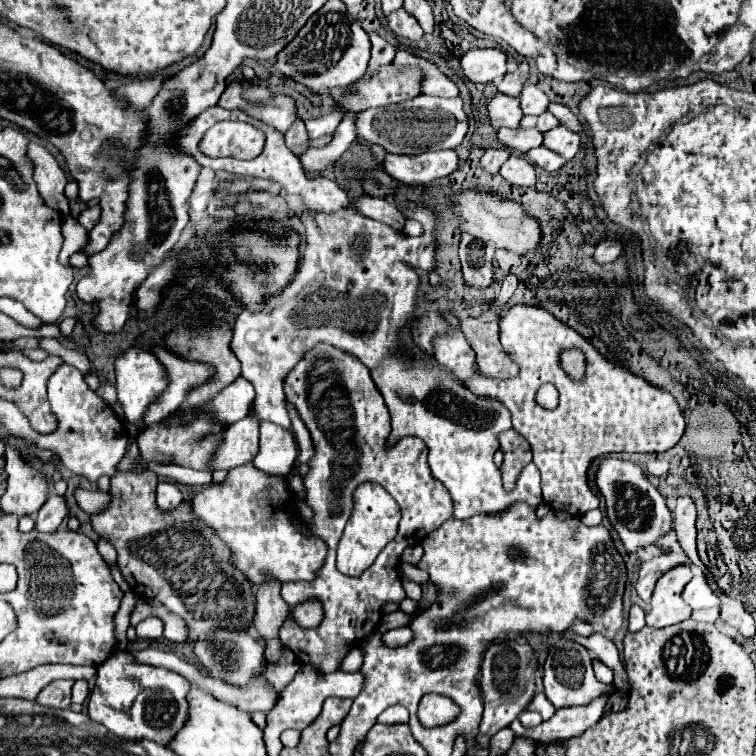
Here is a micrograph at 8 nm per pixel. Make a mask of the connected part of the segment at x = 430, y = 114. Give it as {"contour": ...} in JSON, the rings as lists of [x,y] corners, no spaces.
{"contour":[[[418,95],[408,99],[408,103],[396,103],[392,107],[376,107],[366,109],[358,115],[358,139],[380,145],[386,153],[394,155],[422,155],[428,151],[440,149],[456,149],[466,131],[468,117],[462,111],[462,99],[444,99],[444,97],[428,97]]]}

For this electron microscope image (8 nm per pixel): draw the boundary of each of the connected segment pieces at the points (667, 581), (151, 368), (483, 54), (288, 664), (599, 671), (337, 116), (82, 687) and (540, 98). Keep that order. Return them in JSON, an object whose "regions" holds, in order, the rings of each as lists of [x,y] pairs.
{"regions":[[[[676,565],[670,571],[666,571],[654,587],[652,593],[652,609],[646,615],[646,623],[650,627],[668,627],[676,625],[690,617],[692,609],[682,601],[682,589],[692,579],[692,565]]],[[[130,347],[116,357],[116,389],[118,389],[118,403],[122,405],[124,417],[132,423],[138,423],[148,403],[152,403],[166,387],[166,371],[156,361],[154,355],[137,347]]],[[[470,49],[460,59],[462,75],[468,77],[472,83],[494,83],[502,81],[506,69],[506,55],[500,49]]],[[[286,649],[284,659],[280,659],[280,663],[276,663],[276,665],[270,665],[270,669],[266,673],[266,679],[274,685],[276,693],[282,693],[284,687],[288,687],[292,683],[296,671],[298,671],[296,655],[292,655],[292,651]]],[[[594,659],[592,663],[594,663],[594,673],[596,673],[596,679],[598,679],[600,683],[612,685],[614,678],[612,669],[610,669],[610,667],[606,667],[604,663],[600,663],[598,659]]],[[[336,107],[330,115],[326,115],[326,117],[318,117],[318,119],[308,119],[306,121],[306,131],[308,131],[308,135],[314,139],[314,137],[322,137],[322,135],[332,135],[334,131],[336,131],[336,127],[338,127],[338,121],[342,121],[342,117],[344,117],[344,109],[340,109],[340,107]]],[[[76,681],[72,687],[72,703],[84,703],[86,697],[88,697],[88,683]]],[[[524,85],[520,93],[520,109],[524,115],[542,115],[548,105],[548,97],[534,85]]]]}

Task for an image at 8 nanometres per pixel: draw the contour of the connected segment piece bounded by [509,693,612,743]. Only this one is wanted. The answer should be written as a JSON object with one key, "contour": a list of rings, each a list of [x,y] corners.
{"contour":[[[604,693],[600,699],[592,699],[588,705],[582,707],[566,707],[566,709],[556,709],[552,719],[544,721],[540,727],[532,729],[524,728],[520,720],[516,718],[509,727],[514,731],[516,736],[530,737],[538,739],[538,743],[548,743],[554,739],[568,739],[574,735],[580,735],[586,727],[594,725],[608,703],[612,693]]]}

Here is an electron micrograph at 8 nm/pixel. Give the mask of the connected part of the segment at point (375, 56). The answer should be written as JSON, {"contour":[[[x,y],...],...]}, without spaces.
{"contour":[[[370,33],[370,41],[372,41],[372,55],[370,55],[370,63],[368,63],[368,71],[364,75],[364,81],[372,79],[372,75],[376,75],[376,71],[380,67],[388,65],[396,55],[396,47],[390,45],[388,41],[384,41],[382,37],[378,37],[376,33]]]}

